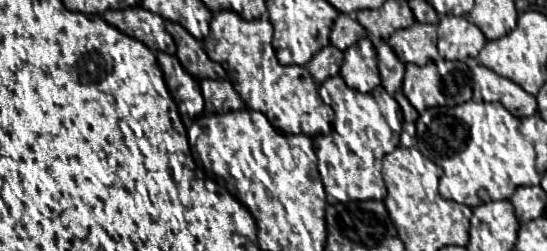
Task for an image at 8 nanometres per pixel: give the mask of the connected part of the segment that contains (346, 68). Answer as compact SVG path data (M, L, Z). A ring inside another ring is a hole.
M362 38L360 42L356 42L356 46L350 46L344 52L340 76L350 88L358 92L370 92L380 84L376 50L368 38Z

